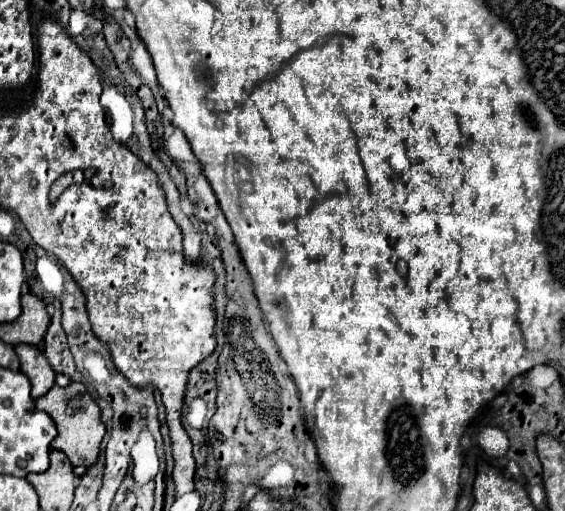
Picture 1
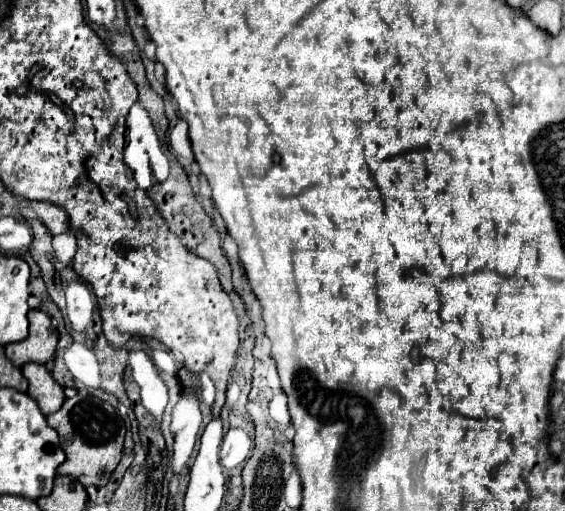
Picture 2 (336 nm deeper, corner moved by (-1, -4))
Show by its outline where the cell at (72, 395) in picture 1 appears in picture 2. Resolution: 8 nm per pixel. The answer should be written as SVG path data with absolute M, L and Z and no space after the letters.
M85 397L81 401L77 399L65 399L59 411L47 415L47 423L59 433L61 445L65 449L65 463L57 469L59 475L75 477L81 485L89 487L103 487L115 467L119 465L121 451L123 451L123 437L125 437L125 425L119 419L115 407L111 407L107 401L101 401L99 397Z

